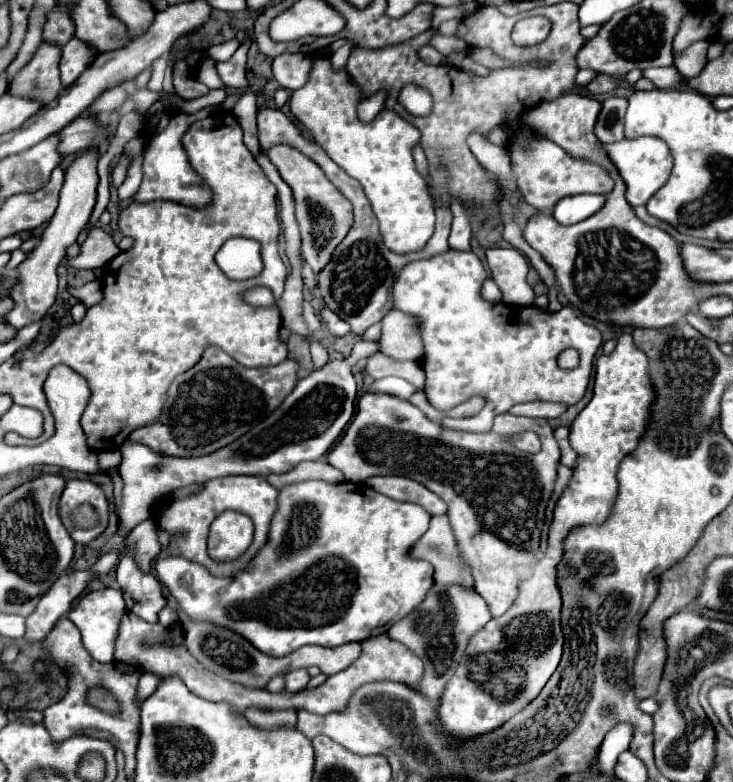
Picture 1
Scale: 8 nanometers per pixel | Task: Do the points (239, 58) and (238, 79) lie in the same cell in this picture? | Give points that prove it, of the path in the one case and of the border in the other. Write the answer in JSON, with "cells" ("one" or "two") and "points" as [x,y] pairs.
{"cells":"one","points":[[238,69]]}

